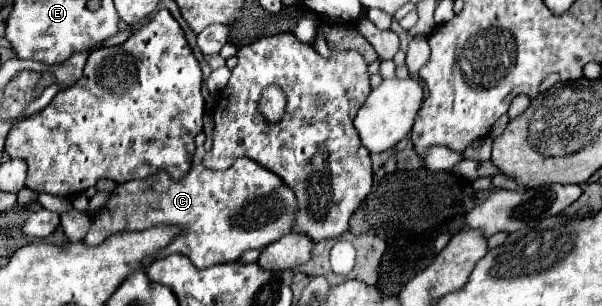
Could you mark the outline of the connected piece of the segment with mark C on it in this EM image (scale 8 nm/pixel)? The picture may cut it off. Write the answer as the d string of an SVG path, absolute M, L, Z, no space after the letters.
M240 158L224 172L196 164L180 180L172 180L166 172L158 172L144 180L120 184L106 206L92 216L92 226L84 242L88 246L98 246L116 232L138 232L158 224L176 224L182 232L158 254L158 258L180 252L188 256L196 268L208 268L222 262L236 262L246 250L264 248L290 234L294 216L296 196L288 184L254 160Z

